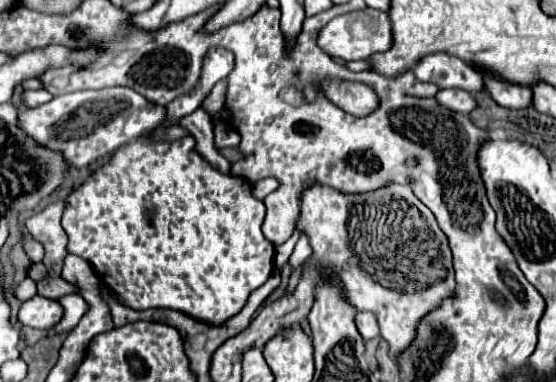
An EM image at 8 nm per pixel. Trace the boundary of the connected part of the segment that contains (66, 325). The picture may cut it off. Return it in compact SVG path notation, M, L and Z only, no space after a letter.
M77 294L62 296L58 302L64 308L64 314L62 314L62 320L50 330L50 334L70 332L88 310L88 303Z

